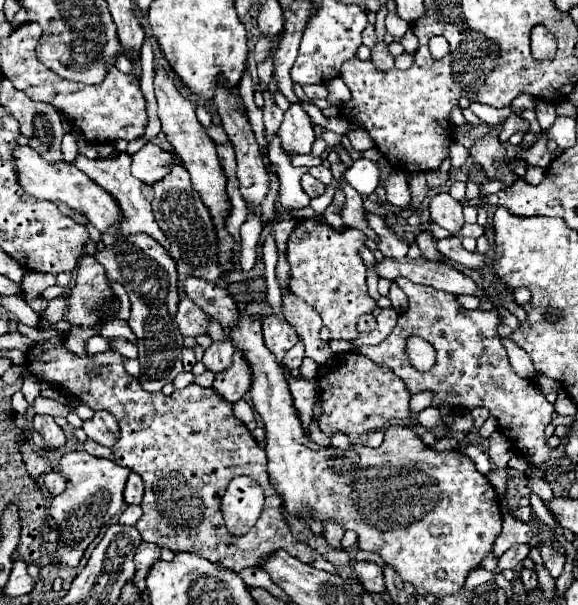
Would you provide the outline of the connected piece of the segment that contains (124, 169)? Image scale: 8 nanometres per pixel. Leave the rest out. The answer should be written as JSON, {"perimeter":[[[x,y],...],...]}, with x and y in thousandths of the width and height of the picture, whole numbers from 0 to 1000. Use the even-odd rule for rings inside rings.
{"perimeter":[[[211,251],[211,255],[208,255],[204,261],[197,261],[197,264],[156,264],[156,261],[135,255],[135,261],[131,261],[131,268],[128,268],[128,274],[135,274],[135,278],[138,278],[145,288],[152,288],[176,314],[183,314],[204,337],[211,337],[211,340],[208,340],[208,347],[211,347],[208,367],[197,370],[197,374],[176,385],[175,398],[182,407],[196,407],[204,387],[208,387],[211,380],[218,383],[218,390],[239,387],[239,383],[253,383],[253,387],[260,387],[266,397],[273,397],[287,413],[294,413],[294,400],[287,397],[284,383],[280,383],[277,374],[270,370],[261,344],[261,336],[266,327],[263,307],[249,304],[249,301],[242,301],[239,294],[228,291],[228,284],[225,284],[225,268],[228,268],[228,264],[225,264],[225,258],[221,258],[218,251]],[[232,360],[235,360],[235,370],[239,370],[239,374],[228,374],[228,370],[232,370],[232,367],[228,367]],[[221,364],[225,364],[225,370],[221,370]]]}

